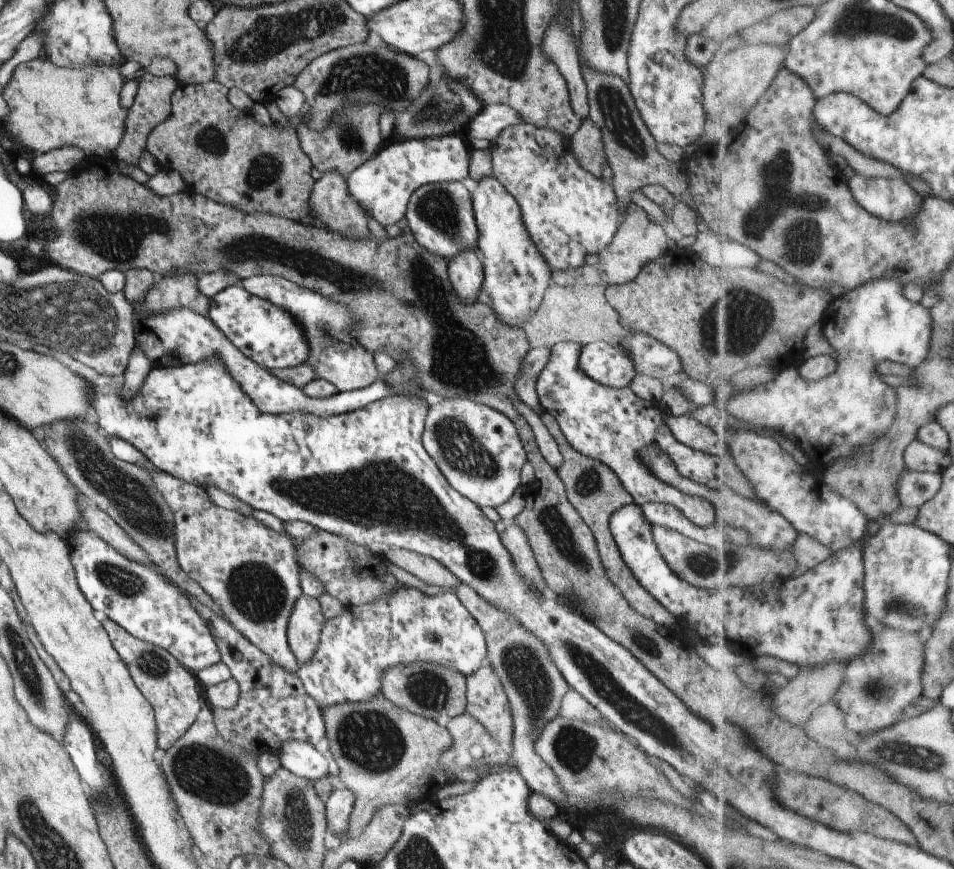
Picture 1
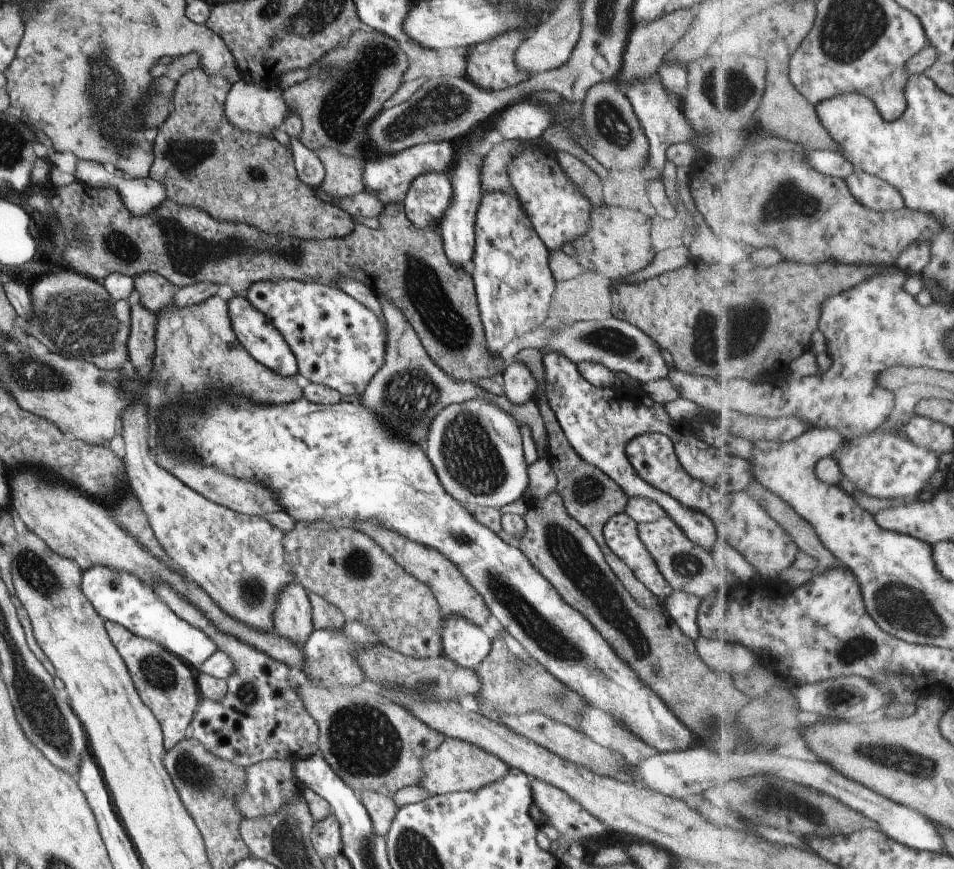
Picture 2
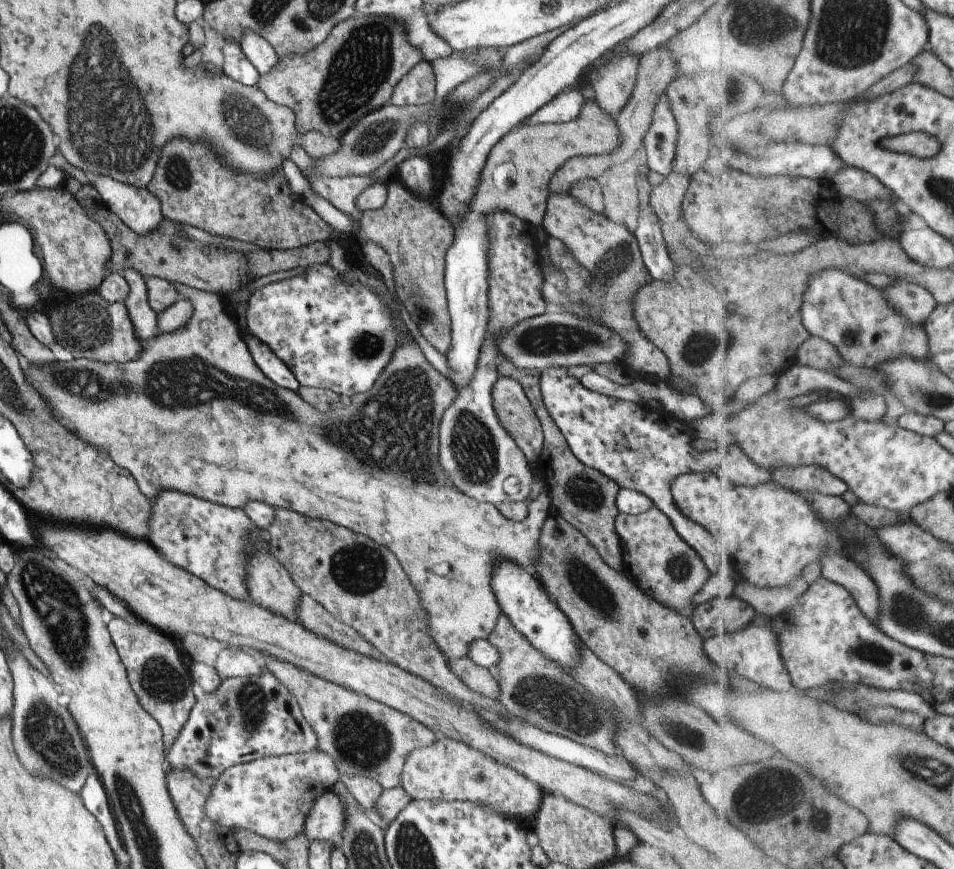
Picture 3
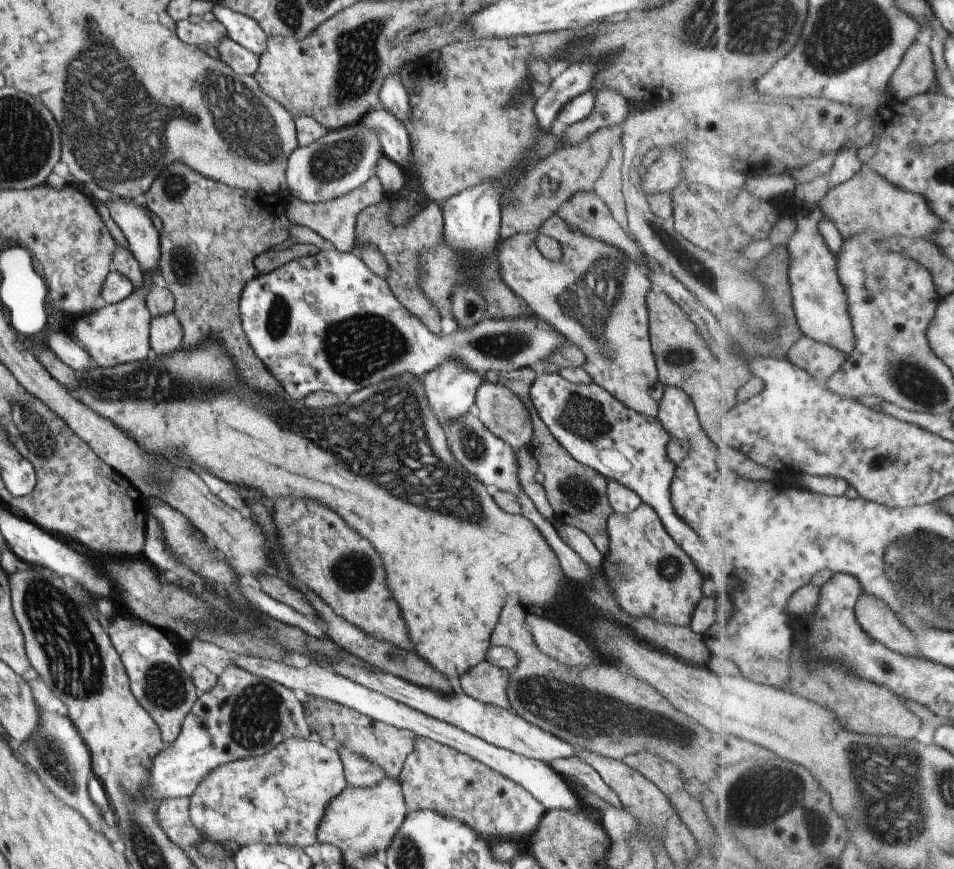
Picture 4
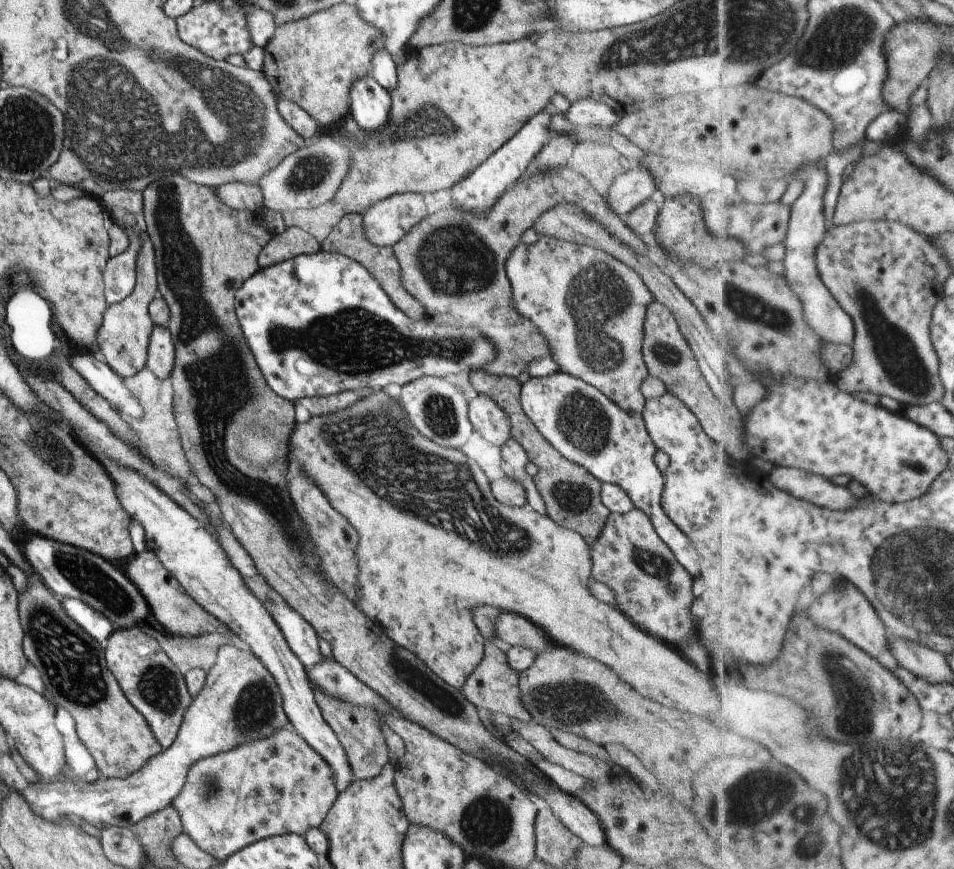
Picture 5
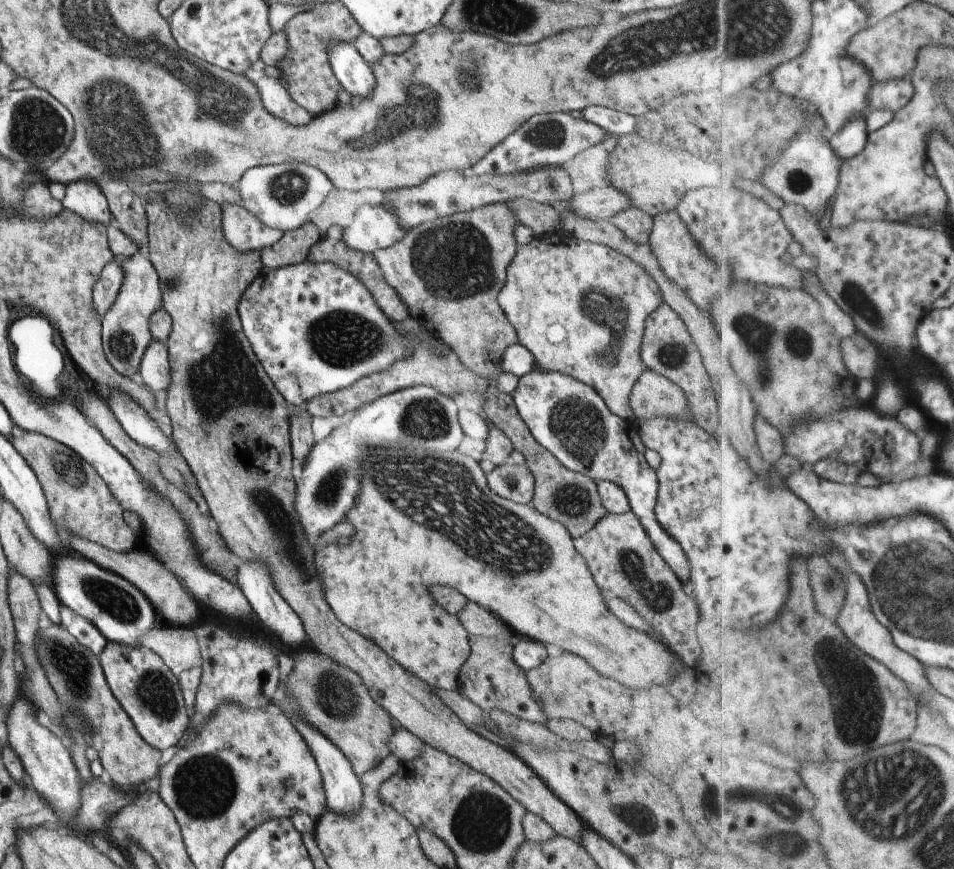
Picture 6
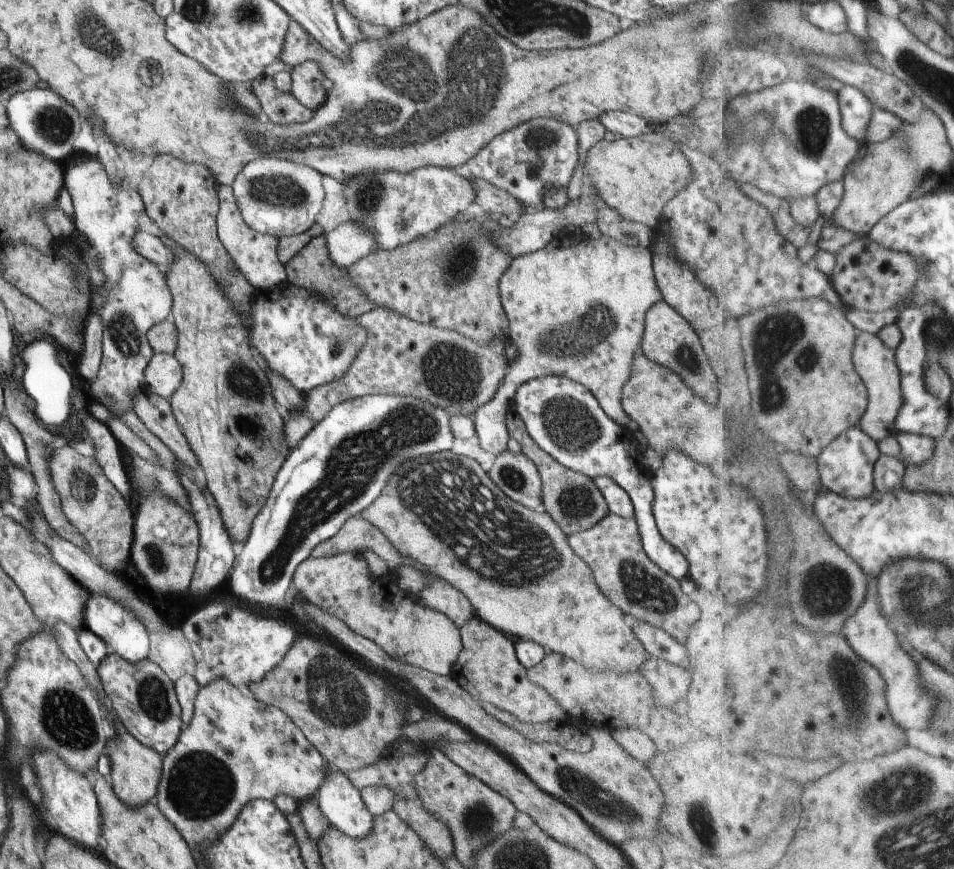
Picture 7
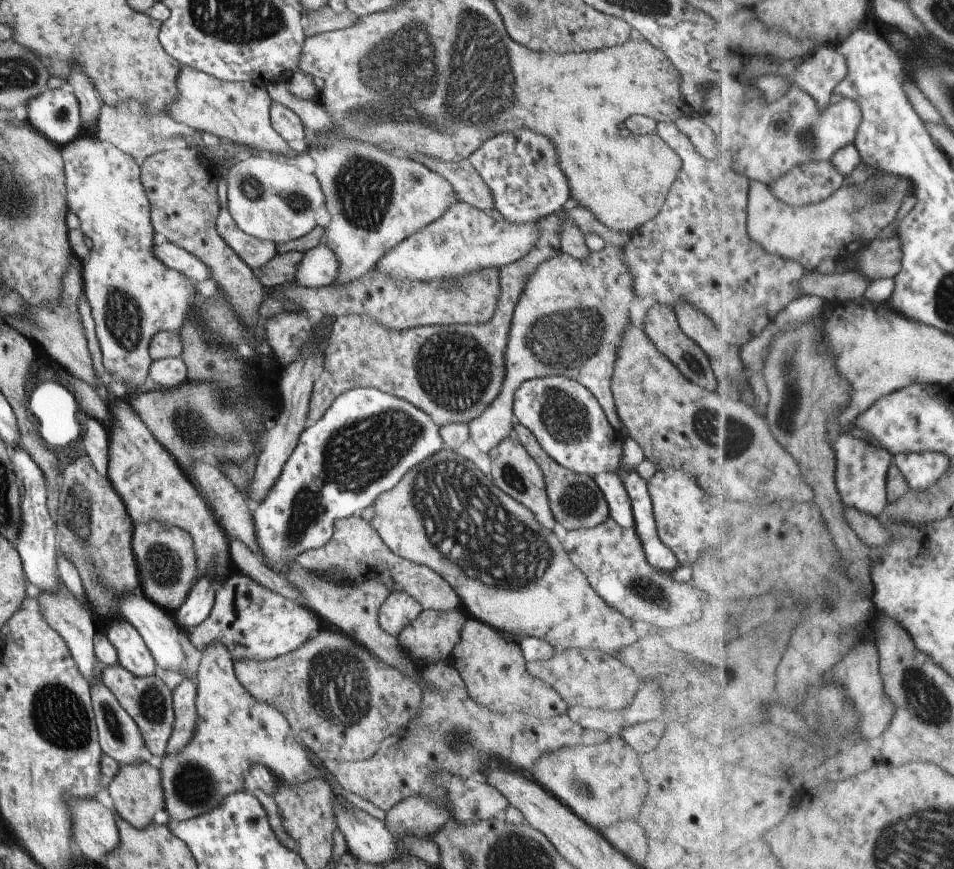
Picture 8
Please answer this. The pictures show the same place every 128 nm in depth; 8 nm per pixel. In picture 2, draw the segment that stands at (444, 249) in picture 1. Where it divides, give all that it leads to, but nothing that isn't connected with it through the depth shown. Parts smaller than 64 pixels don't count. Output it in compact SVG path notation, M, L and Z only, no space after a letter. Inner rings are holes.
M421 174L409 184L403 198L403 210L407 220L417 228L437 229L441 214L449 206L451 184L446 174Z

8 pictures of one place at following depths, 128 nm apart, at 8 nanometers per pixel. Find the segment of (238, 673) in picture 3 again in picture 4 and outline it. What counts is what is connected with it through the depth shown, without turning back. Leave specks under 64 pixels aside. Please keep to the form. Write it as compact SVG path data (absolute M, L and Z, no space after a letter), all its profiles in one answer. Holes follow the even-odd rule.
M237 655L231 659L242 670L249 672L251 675L256 675L275 683L280 683L284 688L291 690L297 701L301 700L301 696L319 697L325 701L330 701L358 714L363 714L375 721L383 722L384 724L396 727L397 729L407 730L415 736L426 737L434 742L440 743L444 746L453 748L456 752L468 755L476 762L487 766L490 770L501 774L504 778L519 784L526 792L529 792L536 802L544 809L544 811L559 810L566 811L575 815L582 814L582 804L577 799L568 786L561 780L560 776L548 765L543 762L527 759L523 756L511 753L510 751L498 748L448 724L441 720L426 716L420 711L408 708L402 703L396 702L391 698L378 694L373 690L368 690L359 684L349 681L347 678L341 677L333 673L328 668L325 668L315 662L301 669L277 663L276 661L264 660L263 658Z

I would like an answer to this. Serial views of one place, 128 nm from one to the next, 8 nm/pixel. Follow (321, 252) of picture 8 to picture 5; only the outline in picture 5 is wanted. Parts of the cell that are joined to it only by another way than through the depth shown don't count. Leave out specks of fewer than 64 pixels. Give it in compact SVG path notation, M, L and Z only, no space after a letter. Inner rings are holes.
M418 193L395 194L375 201L360 214L362 236L375 247L389 247L427 216Z

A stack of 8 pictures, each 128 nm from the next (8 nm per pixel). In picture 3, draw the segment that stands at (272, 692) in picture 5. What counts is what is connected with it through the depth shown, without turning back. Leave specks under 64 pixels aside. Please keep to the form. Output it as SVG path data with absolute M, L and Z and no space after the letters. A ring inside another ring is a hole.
M264 668L264 672L258 676L223 678L221 679L219 687L214 692L206 693L205 696L203 696L203 700L197 700L197 702L194 703L192 710L189 712L187 721L182 725L182 728L179 730L173 745L166 752L167 760L165 761L165 768L169 768L171 771L182 771L183 773L190 773L197 779L211 778L211 780L215 780L223 773L223 770L226 770L228 767L234 765L239 765L253 761L255 759L271 757L274 755L287 755L290 753L313 751L315 748L317 748L315 734L309 727L309 724L303 719L295 698L292 695L289 695L287 688L285 688L285 686L281 684L281 682L279 682L276 677L273 677Z

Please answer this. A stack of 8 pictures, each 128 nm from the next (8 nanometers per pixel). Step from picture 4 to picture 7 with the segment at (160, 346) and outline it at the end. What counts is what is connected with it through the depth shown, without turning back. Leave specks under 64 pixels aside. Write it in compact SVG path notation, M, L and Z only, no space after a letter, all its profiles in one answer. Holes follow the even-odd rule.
M152 353L143 370L144 387L161 398L169 399L181 380L181 367L172 354Z

